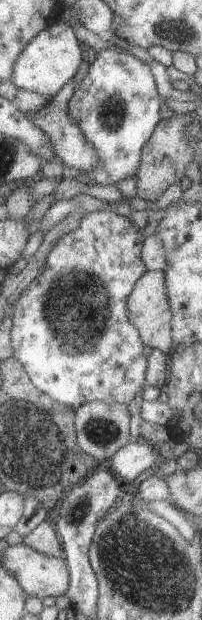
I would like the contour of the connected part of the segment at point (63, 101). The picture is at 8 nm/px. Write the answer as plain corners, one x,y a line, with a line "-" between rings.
71,79
69,83
63,85
63,89
54,97
54,100
47,104
41,111
37,111
35,115
31,115
31,121
35,122
37,129
43,129
43,133
47,133
47,137
51,139
53,151
57,153
57,157
61,159
63,166
70,166
79,171
93,171
95,167
101,165
101,159
97,155
97,149
93,147
93,143
89,143
89,139
85,137
85,133
76,124
68,110
68,103
73,97
79,79

